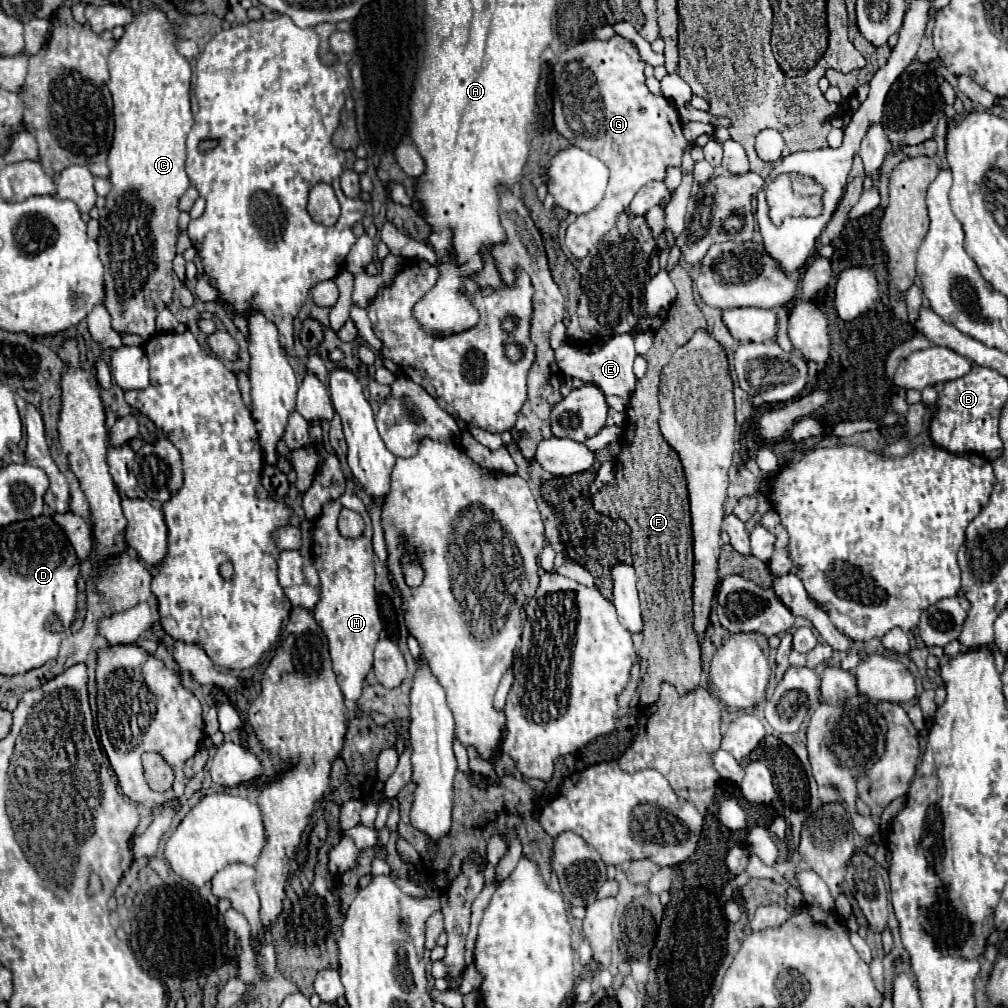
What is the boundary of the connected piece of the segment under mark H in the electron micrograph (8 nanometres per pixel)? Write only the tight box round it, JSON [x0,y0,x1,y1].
[312,483,382,701]

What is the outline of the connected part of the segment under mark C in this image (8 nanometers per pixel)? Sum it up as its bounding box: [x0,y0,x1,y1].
[100,1,194,337]

